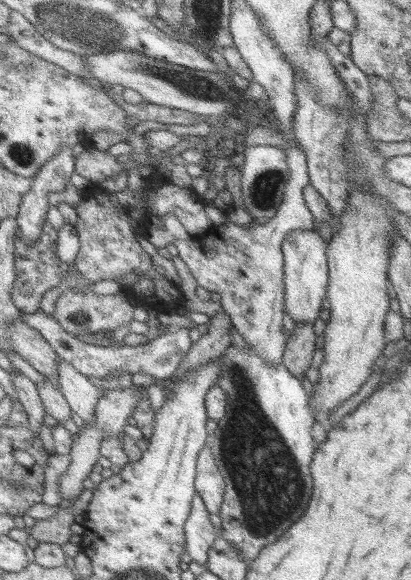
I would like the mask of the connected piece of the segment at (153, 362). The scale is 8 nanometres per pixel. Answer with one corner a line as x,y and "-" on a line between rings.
38,311
34,314
20,314
20,320
26,322
30,328
37,330
55,350
55,353
62,358
64,362
68,362
70,366
74,366
80,374
84,374
95,381
102,380
106,374
110,374
112,370
122,370
122,372
136,374
145,374
155,379
169,379
174,376
174,371
178,369
178,365
184,358
184,353
188,353
188,349
192,347
194,342
190,338
189,329
184,327
172,328
171,330
158,335
153,340
137,346
121,345
115,347
102,347
93,344
84,343
77,337
73,337
66,332
56,319
46,313
46,311

